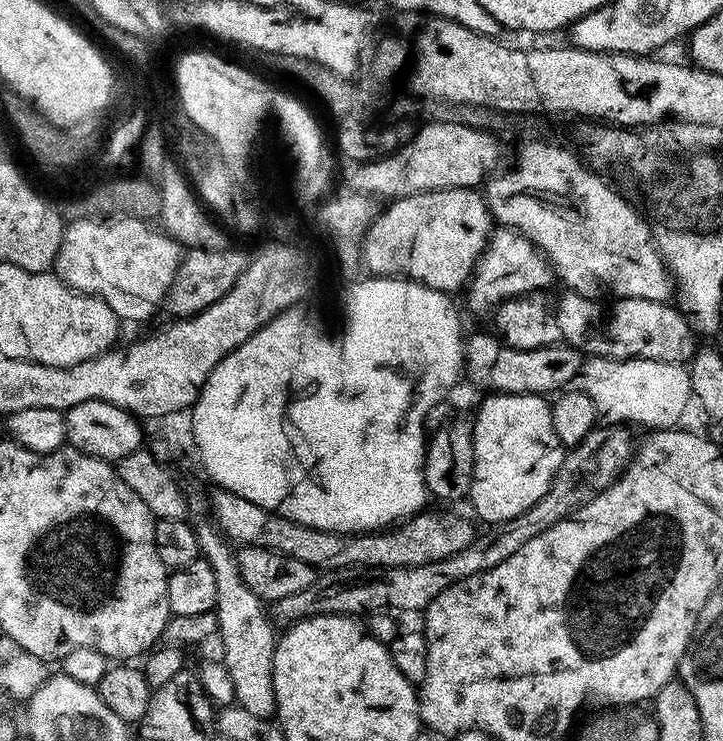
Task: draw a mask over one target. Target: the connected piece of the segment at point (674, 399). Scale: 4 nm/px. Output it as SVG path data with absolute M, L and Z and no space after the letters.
M593 356L583 361L578 377L579 391L594 402L597 413L620 424L641 424L647 430L672 430L693 403L688 368L657 360L606 360Z

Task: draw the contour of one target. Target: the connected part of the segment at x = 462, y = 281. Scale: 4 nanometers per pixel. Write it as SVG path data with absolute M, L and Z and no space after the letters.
M455 188L441 192L423 192L417 196L402 196L391 201L388 209L381 211L364 235L362 264L376 278L414 280L439 292L456 294L471 280L484 249L494 231L494 217L488 210L485 197L471 188Z

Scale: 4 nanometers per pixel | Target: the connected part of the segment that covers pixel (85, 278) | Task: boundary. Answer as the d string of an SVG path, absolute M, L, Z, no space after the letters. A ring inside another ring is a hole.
M96 218L73 220L64 229L64 237L56 255L55 275L59 276L74 292L83 292L85 296L96 296L121 321L144 320L152 316L163 305L164 295L170 290L174 276L182 259L181 245L163 231L155 232L142 220L112 218L101 222Z

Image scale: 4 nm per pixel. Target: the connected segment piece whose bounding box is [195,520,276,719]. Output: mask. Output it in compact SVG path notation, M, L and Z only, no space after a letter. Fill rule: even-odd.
M211 522L195 525L201 555L214 570L217 585L216 607L218 640L222 642L222 663L234 685L237 707L264 719L271 719L276 712L276 695L273 682L273 650L276 636L263 603L242 582L235 560L235 553L227 539Z

